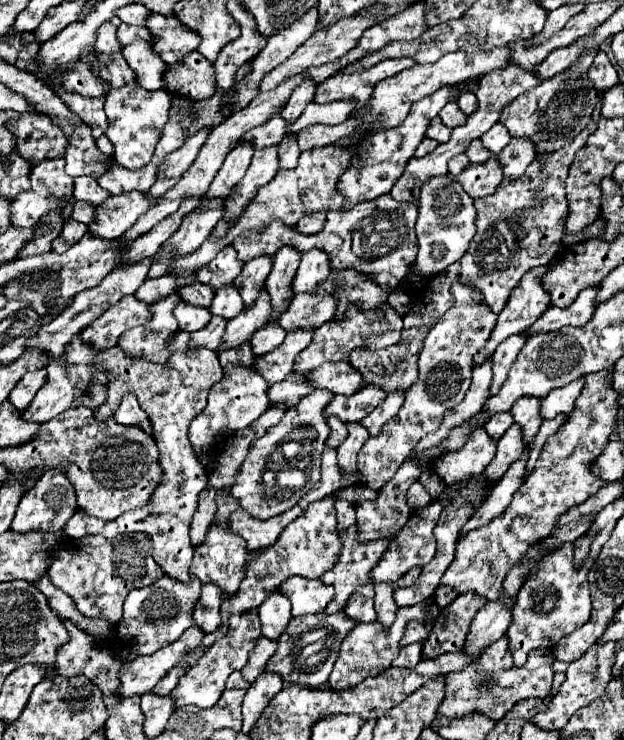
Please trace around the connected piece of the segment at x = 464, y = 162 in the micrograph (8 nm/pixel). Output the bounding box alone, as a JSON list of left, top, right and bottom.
[448,153,468,175]

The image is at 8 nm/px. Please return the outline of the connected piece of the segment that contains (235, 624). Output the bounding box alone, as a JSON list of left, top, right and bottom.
[172,611,262,709]

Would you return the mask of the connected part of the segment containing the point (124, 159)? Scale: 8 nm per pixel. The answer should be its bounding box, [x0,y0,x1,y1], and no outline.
[104,85,172,171]

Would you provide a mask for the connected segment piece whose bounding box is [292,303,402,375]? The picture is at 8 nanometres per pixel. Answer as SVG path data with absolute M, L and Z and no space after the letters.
M388 303L382 305L380 309L368 311L368 313L362 313L358 307L350 307L344 321L330 319L322 327L314 329L310 347L306 347L302 353L298 353L296 365L292 371L296 375L306 375L312 369L320 367L324 361L348 361L348 355L354 349L372 349L374 351L374 349L390 347L400 339L400 331L402 331L402 317L398 313L394 313L394 309Z

